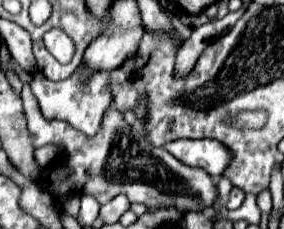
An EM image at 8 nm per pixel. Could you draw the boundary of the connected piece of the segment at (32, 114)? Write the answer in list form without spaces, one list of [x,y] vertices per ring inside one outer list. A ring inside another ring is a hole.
[[[23,84],[21,100],[33,146],[39,148],[55,144],[63,150],[61,160],[51,170],[49,186],[55,190],[51,190],[51,194],[91,194],[99,204],[107,204],[111,198],[125,194],[129,202],[141,202],[147,208],[177,206],[181,212],[207,212],[207,208],[213,204],[217,188],[213,178],[207,176],[207,172],[185,166],[165,148],[151,148],[143,132],[137,132],[133,126],[129,126],[123,120],[123,114],[115,112],[113,106],[107,110],[101,130],[91,140],[87,140],[79,130],[71,128],[71,124],[61,120],[47,120],[41,114],[37,98],[33,96],[29,84]]]

